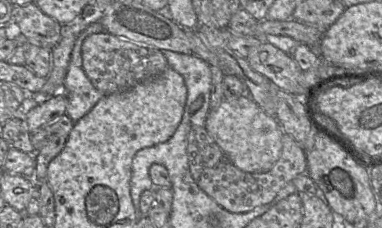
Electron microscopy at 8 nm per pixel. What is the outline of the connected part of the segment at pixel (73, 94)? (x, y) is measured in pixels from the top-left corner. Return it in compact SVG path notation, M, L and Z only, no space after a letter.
M96 22L89 25L80 33L72 50L63 89L61 89L60 92L65 93L69 102L65 115L75 122L85 116L104 96L103 93L93 86L85 74L82 67L81 53L84 40L93 33L102 32L104 32L104 30L100 23Z

